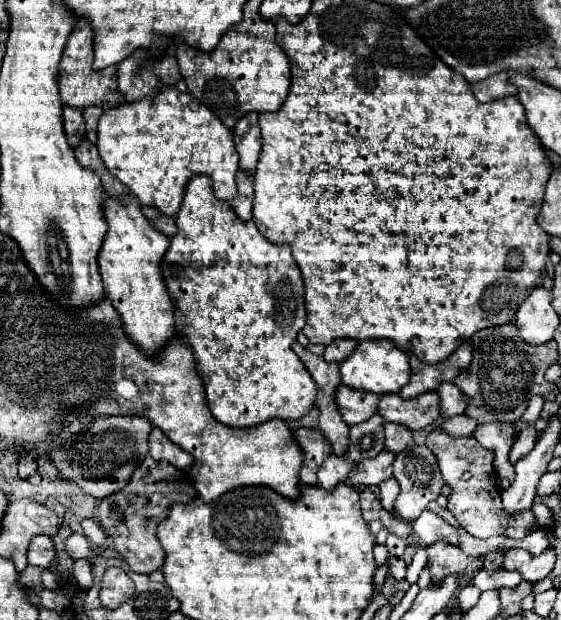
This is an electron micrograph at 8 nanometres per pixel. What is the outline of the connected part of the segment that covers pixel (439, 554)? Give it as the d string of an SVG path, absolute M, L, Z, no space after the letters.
M438 541L428 547L428 567L432 583L438 585L450 575L466 575L467 578L473 579L482 569L482 561L478 557L464 555L464 551L454 545Z

